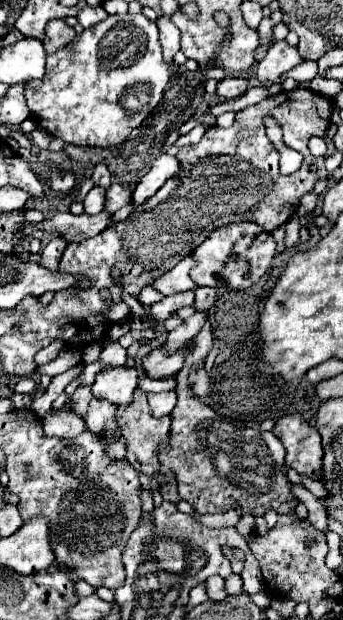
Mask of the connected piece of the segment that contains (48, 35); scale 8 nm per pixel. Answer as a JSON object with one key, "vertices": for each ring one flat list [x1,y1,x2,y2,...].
{"vertices":[[51,20,45,30,45,50,47,54,55,54,59,48,67,46,75,38,75,30,69,28,63,20]]}

